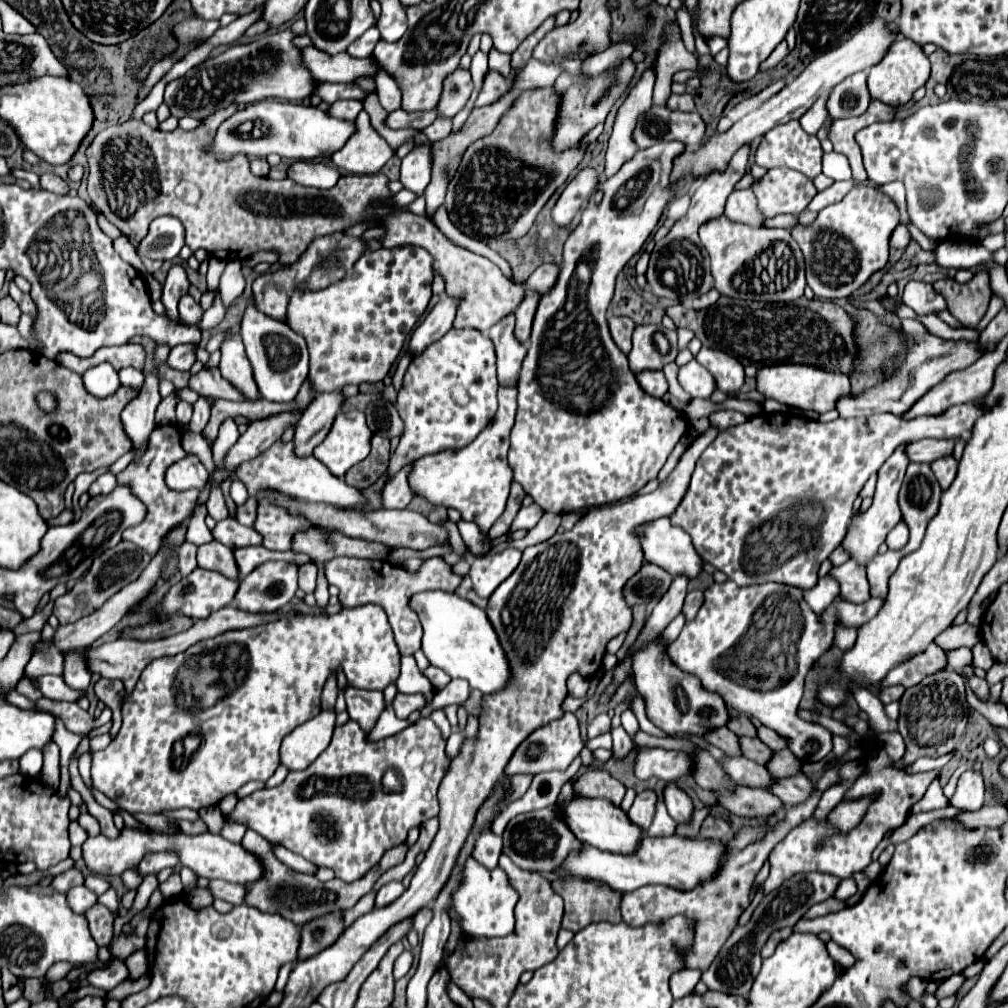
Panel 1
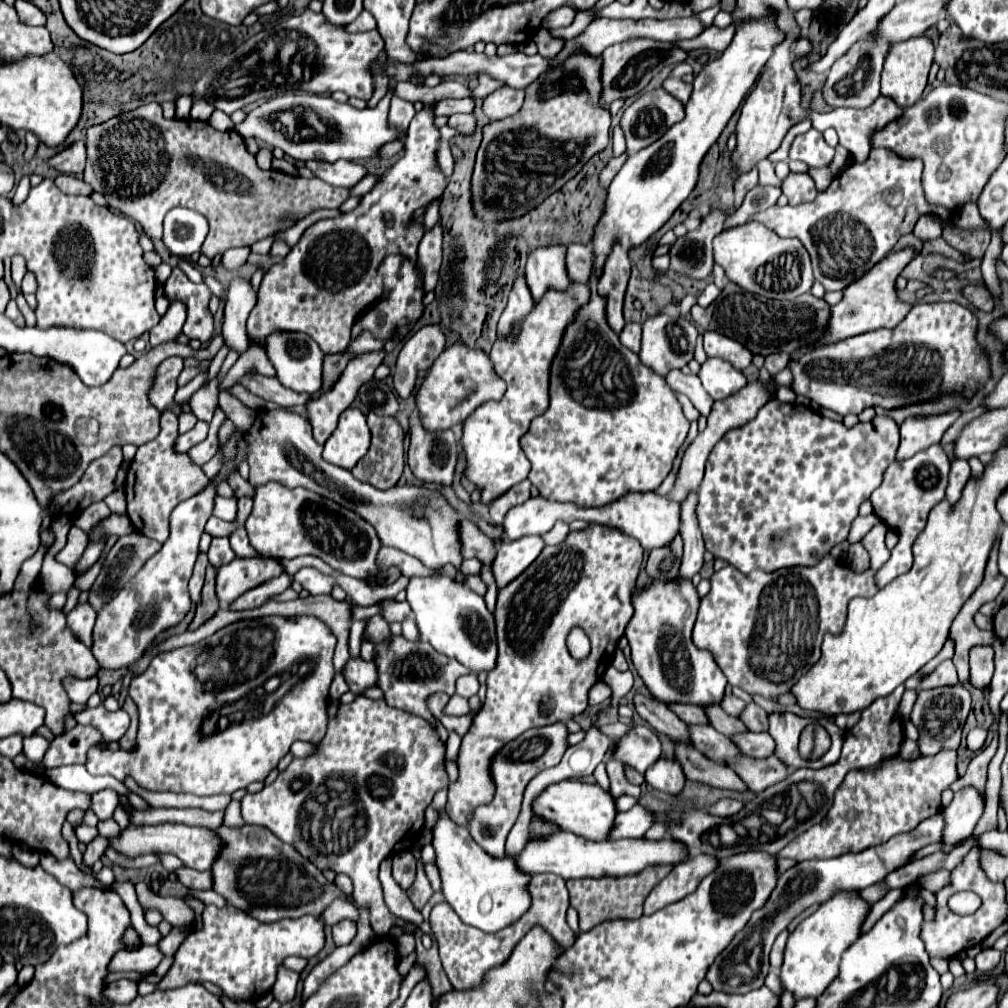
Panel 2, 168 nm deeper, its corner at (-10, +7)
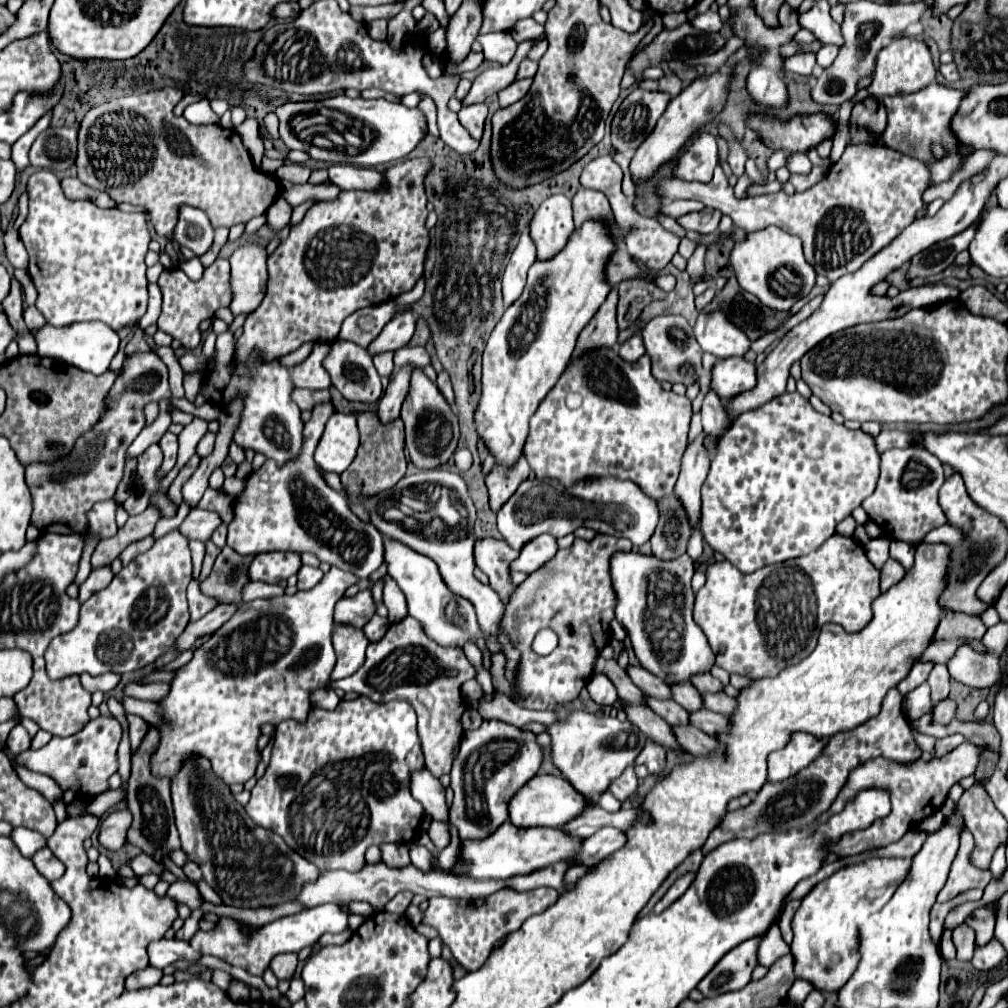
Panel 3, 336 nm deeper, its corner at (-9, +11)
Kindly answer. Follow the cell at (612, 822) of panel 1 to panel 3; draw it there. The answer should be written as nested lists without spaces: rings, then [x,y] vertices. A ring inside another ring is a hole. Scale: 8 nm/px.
[[[534,775],[524,789],[520,789],[508,803],[508,817],[514,825],[520,827],[558,827],[564,821],[570,821],[572,817],[576,817],[576,813],[582,813],[586,809],[584,799],[580,797],[580,793],[576,793],[572,789],[572,785],[568,785],[568,781],[564,783],[562,777],[556,775]]]

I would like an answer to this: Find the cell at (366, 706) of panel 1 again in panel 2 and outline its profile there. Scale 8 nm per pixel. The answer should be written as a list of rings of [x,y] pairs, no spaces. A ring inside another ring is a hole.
[[[349,659],[349,663],[343,669],[343,677],[355,695],[363,695],[363,691],[367,691],[369,687],[375,687],[379,681],[377,665],[367,663],[363,659]]]

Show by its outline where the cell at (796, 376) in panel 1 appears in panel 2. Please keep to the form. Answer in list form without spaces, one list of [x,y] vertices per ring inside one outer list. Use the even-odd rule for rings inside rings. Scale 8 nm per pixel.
[[[915,303],[901,325],[893,329],[875,329],[869,333],[861,333],[849,337],[845,341],[827,343],[811,353],[801,355],[799,359],[789,363],[793,371],[791,389],[797,395],[809,397],[817,405],[825,409],[833,409],[835,413],[859,415],[865,407],[881,405],[885,409],[917,403],[921,399],[929,399],[941,391],[961,391],[971,397],[977,389],[985,385],[989,379],[987,359],[983,357],[979,345],[975,343],[977,319],[973,313],[957,303]]]

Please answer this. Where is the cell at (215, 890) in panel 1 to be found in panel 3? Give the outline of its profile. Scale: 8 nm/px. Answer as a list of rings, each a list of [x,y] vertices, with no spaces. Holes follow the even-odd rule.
[[[144,853],[132,857],[132,859],[128,861],[128,867],[134,871],[136,877],[142,877],[142,875],[146,875],[146,873],[158,873],[158,875],[160,875],[160,865],[156,865],[156,861],[152,861],[152,857],[148,857],[148,855],[144,855]]]

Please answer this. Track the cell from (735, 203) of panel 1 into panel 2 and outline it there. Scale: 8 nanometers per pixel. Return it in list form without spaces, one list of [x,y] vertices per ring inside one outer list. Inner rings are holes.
[[[751,169],[749,173],[741,175],[737,185],[735,185],[735,197],[745,197],[747,191],[751,191],[753,187],[759,185],[759,179],[757,179],[757,169]]]

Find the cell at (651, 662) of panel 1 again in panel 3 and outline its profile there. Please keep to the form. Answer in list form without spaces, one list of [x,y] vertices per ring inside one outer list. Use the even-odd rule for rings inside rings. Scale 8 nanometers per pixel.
[[[618,551],[610,557],[610,579],[616,593],[614,615],[630,635],[640,665],[666,683],[686,681],[692,673],[706,673],[714,665],[706,635],[692,619],[692,573],[694,561],[686,553],[676,559],[658,559],[634,551]]]

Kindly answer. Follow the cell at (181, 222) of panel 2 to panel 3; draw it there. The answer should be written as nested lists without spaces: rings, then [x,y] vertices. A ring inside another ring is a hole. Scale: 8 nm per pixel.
[[[188,205],[180,209],[180,221],[174,229],[174,241],[182,247],[188,247],[198,257],[204,255],[214,243],[214,229],[208,215]]]

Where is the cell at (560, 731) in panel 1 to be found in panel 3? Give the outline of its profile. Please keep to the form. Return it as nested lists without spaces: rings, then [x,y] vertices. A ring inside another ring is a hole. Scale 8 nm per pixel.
[[[482,721],[474,731],[466,731],[460,751],[452,763],[450,779],[454,791],[454,803],[448,813],[448,821],[432,821],[430,839],[438,851],[448,845],[448,829],[456,827],[460,839],[478,839],[494,833],[508,819],[508,801],[516,791],[538,773],[542,763],[542,747],[532,733],[524,733],[518,727],[502,721]],[[484,795],[484,803],[482,803]]]

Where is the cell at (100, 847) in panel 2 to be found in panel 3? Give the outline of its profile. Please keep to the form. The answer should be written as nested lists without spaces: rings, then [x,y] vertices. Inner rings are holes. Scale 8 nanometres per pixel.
[[[118,809],[112,811],[102,823],[100,823],[100,835],[98,841],[106,847],[106,849],[120,849],[126,843],[126,831],[132,823],[132,813],[128,809]]]

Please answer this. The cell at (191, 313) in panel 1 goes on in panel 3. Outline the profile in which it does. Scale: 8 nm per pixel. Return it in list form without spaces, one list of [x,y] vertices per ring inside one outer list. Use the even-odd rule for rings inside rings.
[[[217,258],[198,281],[192,281],[182,269],[166,269],[158,277],[158,285],[162,289],[162,313],[158,317],[158,329],[178,339],[182,347],[196,349],[200,343],[198,325],[212,317],[220,307],[228,307],[232,303],[232,277],[228,259]]]

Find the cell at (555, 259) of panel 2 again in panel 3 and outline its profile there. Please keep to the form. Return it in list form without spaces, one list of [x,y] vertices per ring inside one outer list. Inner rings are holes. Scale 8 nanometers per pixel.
[[[564,195],[546,199],[530,223],[538,259],[554,257],[564,247],[564,241],[568,241],[568,233],[572,233],[572,227],[574,221],[570,199]]]

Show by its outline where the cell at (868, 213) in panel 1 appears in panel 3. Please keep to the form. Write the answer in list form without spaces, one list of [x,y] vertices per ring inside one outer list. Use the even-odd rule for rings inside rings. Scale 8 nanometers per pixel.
[[[848,145],[844,155],[838,163],[834,163],[826,175],[824,181],[816,183],[814,187],[802,191],[802,193],[768,193],[758,197],[734,197],[734,189],[728,185],[728,177],[724,175],[722,167],[718,165],[714,169],[714,179],[710,183],[688,183],[680,179],[662,179],[656,185],[656,195],[662,199],[696,199],[702,201],[706,207],[718,209],[724,215],[728,215],[736,227],[750,231],[760,231],[768,225],[774,225],[786,233],[798,235],[804,245],[806,261],[812,263],[816,273],[824,273],[830,281],[836,281],[844,273],[858,271],[870,257],[874,257],[880,249],[884,249],[892,239],[896,239],[904,227],[908,227],[914,221],[916,211],[922,207],[922,193],[928,189],[930,173],[924,161],[910,157],[906,153],[900,153],[896,149],[890,149],[886,145]]]

